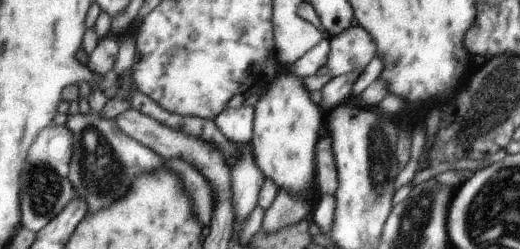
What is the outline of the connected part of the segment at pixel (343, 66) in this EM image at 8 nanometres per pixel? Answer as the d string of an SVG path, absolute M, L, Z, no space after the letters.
M349 26L343 33L328 38L326 66L333 77L353 72L375 56L375 46L363 28Z

